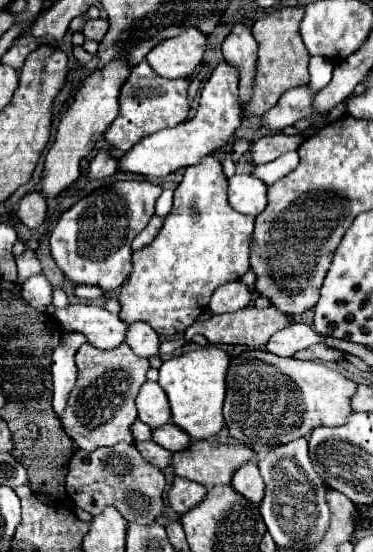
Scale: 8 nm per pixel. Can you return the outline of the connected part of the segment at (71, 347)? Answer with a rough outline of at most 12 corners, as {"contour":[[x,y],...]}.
{"contour":[[79,333],[63,335],[53,352],[53,409],[63,413],[77,381]]}

